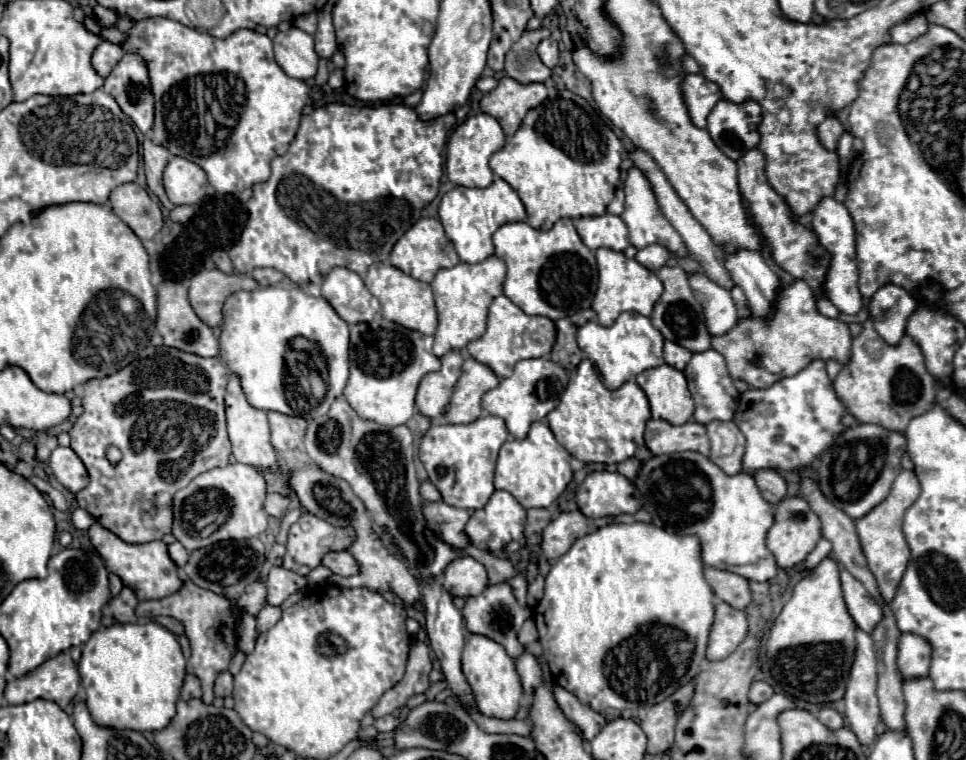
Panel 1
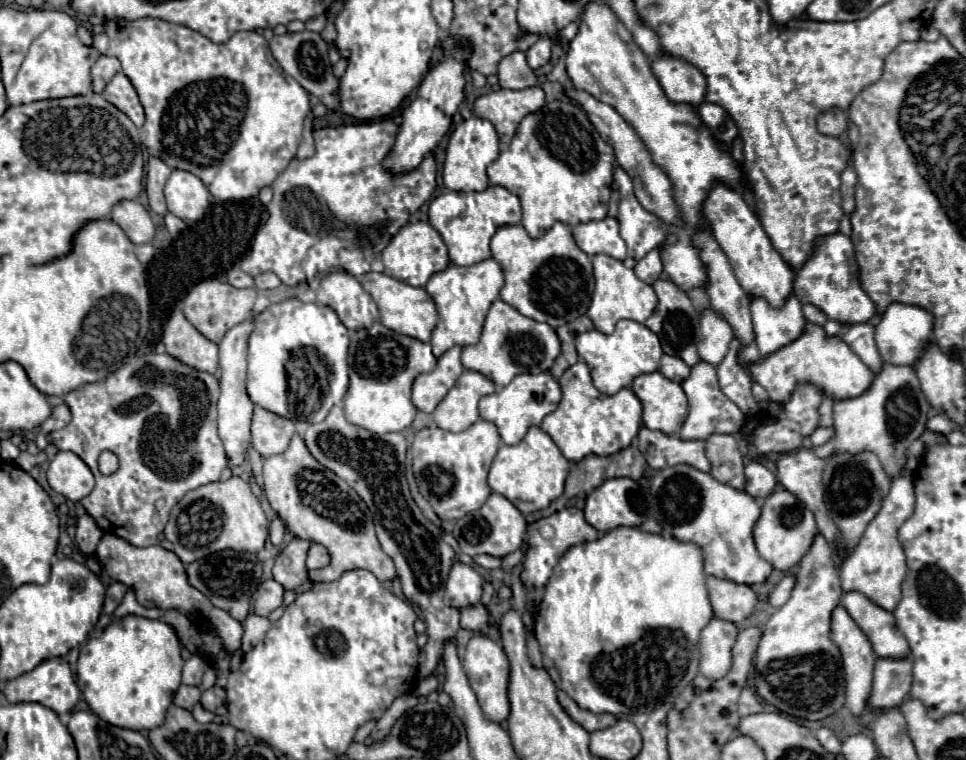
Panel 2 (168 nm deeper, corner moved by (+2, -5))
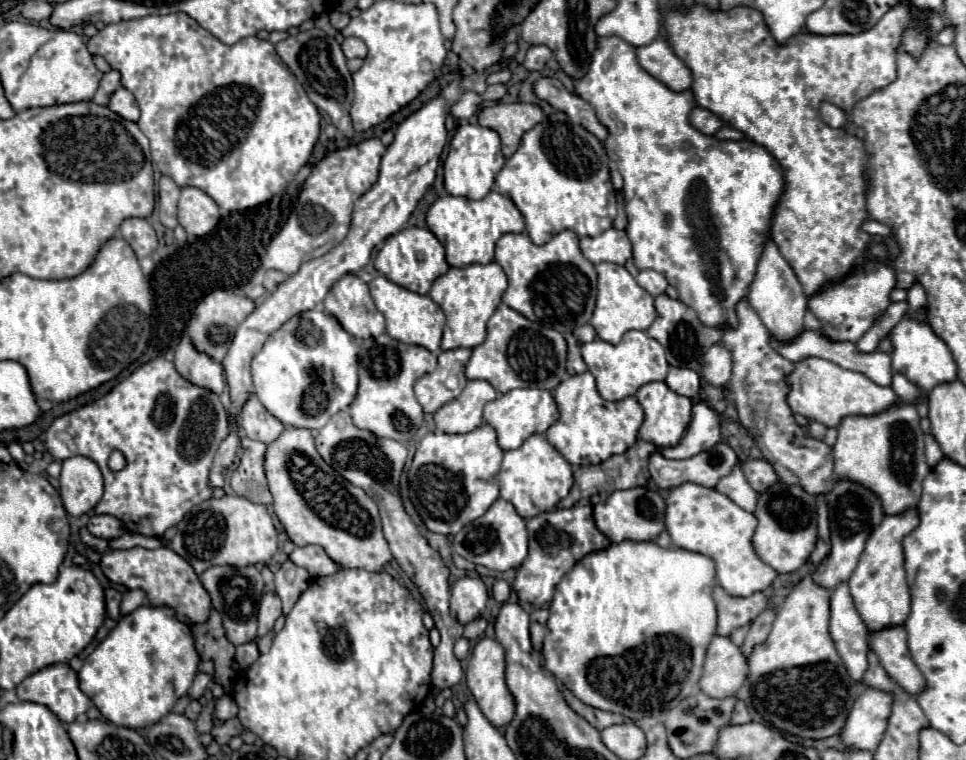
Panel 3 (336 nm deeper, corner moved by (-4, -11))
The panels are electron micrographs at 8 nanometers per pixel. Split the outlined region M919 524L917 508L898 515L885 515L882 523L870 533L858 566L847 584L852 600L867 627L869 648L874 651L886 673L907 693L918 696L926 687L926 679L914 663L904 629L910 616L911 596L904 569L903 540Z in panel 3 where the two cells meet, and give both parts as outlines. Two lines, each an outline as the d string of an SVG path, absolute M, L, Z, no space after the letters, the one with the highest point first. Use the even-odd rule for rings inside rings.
M917 508L898 515L885 515L882 523L870 533L858 566L847 581L856 610L869 634L888 627L904 626L910 616L911 596L904 569L903 540L918 524Z
M904 626L888 627L869 634L869 648L874 651L886 673L904 691L915 696L924 691L926 679L911 657Z

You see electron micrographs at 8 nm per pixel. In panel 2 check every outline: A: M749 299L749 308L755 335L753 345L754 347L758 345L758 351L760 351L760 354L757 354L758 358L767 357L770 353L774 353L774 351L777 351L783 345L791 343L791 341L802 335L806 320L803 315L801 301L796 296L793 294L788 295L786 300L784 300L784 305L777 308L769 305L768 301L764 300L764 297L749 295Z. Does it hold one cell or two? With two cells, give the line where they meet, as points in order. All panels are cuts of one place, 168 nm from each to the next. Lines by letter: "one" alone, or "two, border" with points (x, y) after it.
A: one

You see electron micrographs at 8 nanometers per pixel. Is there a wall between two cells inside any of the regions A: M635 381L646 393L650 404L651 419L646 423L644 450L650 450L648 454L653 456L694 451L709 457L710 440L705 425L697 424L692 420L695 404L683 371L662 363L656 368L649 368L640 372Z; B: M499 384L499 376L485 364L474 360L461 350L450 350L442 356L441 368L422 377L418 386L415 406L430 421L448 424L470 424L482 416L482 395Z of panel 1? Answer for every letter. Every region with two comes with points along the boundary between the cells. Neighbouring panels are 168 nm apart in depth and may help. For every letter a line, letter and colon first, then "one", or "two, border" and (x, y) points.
A: two, border (651, 419), (665, 419), (674, 424), (681, 424), (691, 420)
B: two, border (466, 355), (461, 363), (459, 375), (453, 386), (442, 419)

